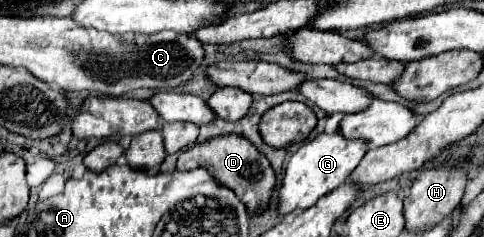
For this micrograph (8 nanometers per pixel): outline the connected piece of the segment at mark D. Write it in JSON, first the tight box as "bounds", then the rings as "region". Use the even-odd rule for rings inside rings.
{"bounds":[178,133,276,215],"region":[[[236,133],[218,135],[190,147],[188,151],[182,151],[178,157],[178,171],[192,171],[196,167],[206,167],[210,175],[216,177],[216,181],[234,189],[240,201],[248,207],[250,215],[266,211],[270,195],[276,185],[276,177],[268,159],[262,153],[258,153],[258,149],[252,143],[248,143],[248,139],[244,139],[242,135]]]}

